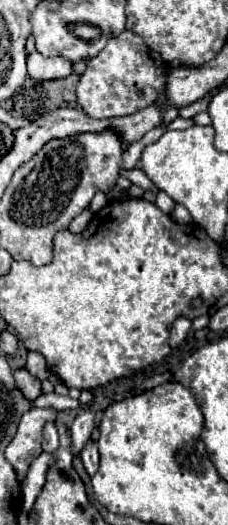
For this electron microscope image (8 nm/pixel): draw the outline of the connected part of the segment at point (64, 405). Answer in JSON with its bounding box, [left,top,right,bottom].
[33,393,81,411]

